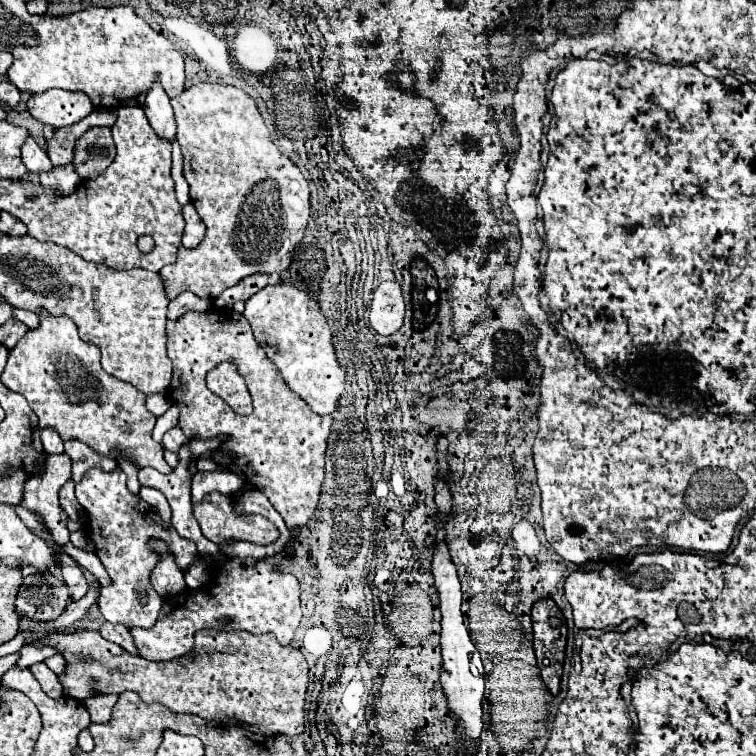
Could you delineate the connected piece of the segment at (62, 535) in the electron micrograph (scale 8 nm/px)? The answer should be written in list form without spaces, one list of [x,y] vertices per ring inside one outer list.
[[[65,453],[51,455],[45,461],[43,475],[27,479],[21,503],[29,511],[37,511],[45,519],[53,539],[57,539],[57,543],[61,545],[69,541],[69,529],[65,525],[65,513],[59,503],[59,489],[69,479],[71,479],[69,455]]]

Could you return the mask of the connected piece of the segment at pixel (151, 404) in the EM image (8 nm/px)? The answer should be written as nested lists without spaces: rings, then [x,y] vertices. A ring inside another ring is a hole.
[[[159,393],[155,395],[149,395],[146,398],[146,407],[155,416],[161,416],[169,407],[171,406],[171,401],[167,399],[167,395]]]

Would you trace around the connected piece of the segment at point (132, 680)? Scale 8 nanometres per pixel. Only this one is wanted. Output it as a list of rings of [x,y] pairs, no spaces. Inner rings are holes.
[[[81,629],[81,631],[75,631],[75,633],[49,633],[45,635],[43,639],[33,639],[31,641],[33,645],[37,647],[53,647],[59,651],[59,655],[63,655],[65,659],[65,671],[59,675],[59,681],[63,685],[63,693],[67,697],[73,697],[77,701],[85,701],[87,697],[91,697],[93,693],[121,693],[121,691],[135,691],[139,693],[139,697],[145,701],[145,703],[163,703],[165,707],[169,707],[171,711],[175,713],[193,713],[193,715],[199,715],[203,719],[209,719],[209,721],[217,721],[217,723],[225,723],[225,725],[237,725],[237,727],[247,727],[247,729],[253,729],[253,731],[261,731],[263,735],[301,735],[305,731],[305,693],[307,693],[307,687],[309,687],[309,665],[303,657],[303,653],[299,649],[293,649],[291,645],[281,645],[277,643],[277,639],[273,635],[253,635],[249,631],[217,631],[217,629],[201,629],[197,631],[195,635],[195,647],[193,651],[189,651],[189,655],[183,655],[183,657],[177,657],[173,661],[147,661],[147,659],[141,659],[137,655],[131,655],[127,653],[123,647],[111,643],[111,641],[105,641],[99,631],[93,631],[93,629]]]

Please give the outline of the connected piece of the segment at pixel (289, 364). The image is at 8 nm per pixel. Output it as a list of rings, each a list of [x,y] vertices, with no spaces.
[[[291,283],[267,285],[245,301],[243,317],[253,327],[255,339],[281,371],[287,385],[305,403],[309,403],[315,413],[327,415],[337,411],[339,399],[345,391],[347,373],[335,355],[333,333],[325,315],[321,313],[319,301],[311,299],[305,291],[299,291]]]

